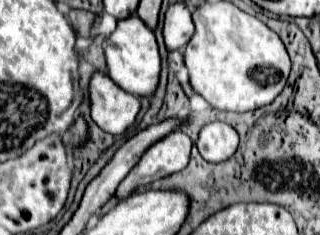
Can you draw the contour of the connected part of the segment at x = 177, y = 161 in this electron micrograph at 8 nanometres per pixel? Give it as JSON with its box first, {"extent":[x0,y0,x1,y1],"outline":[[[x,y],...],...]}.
{"extent":[115,130,193,198],"outline":[[[183,130],[171,132],[171,136],[165,136],[165,140],[159,140],[159,144],[147,148],[147,152],[129,172],[129,176],[125,176],[125,180],[119,184],[115,194],[119,198],[127,198],[129,192],[135,190],[137,186],[149,184],[153,180],[183,170],[189,164],[191,146],[193,142]]]}

